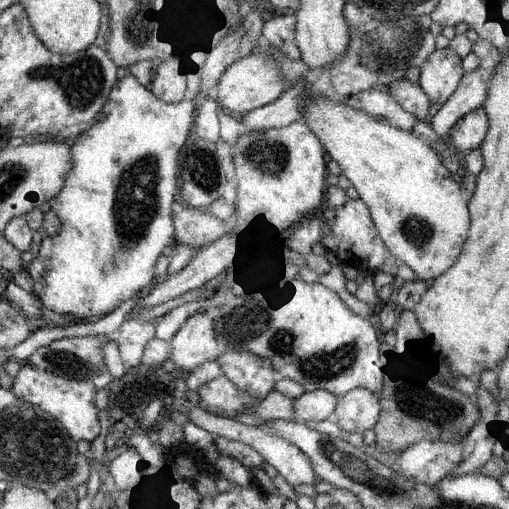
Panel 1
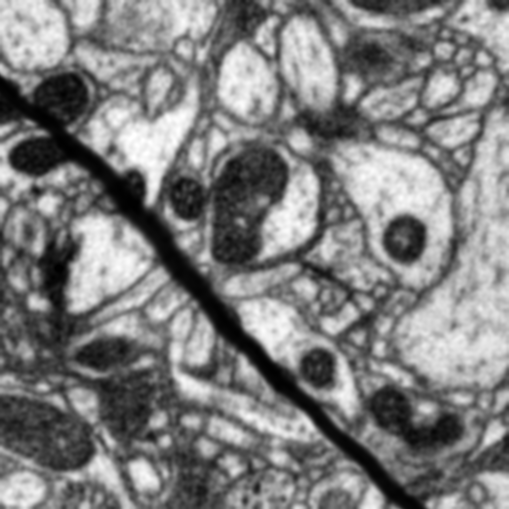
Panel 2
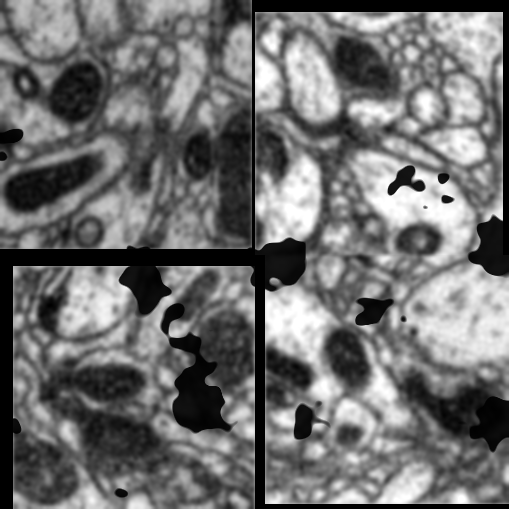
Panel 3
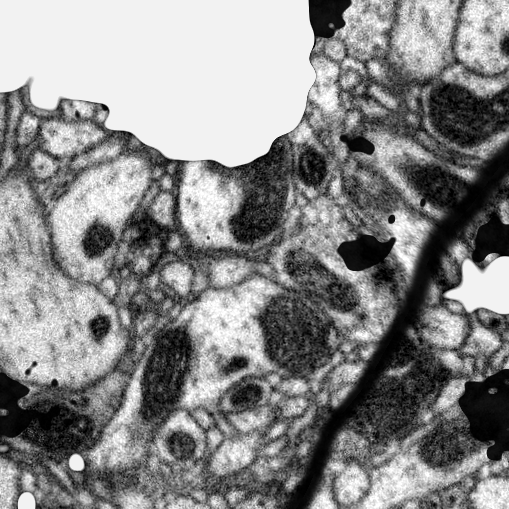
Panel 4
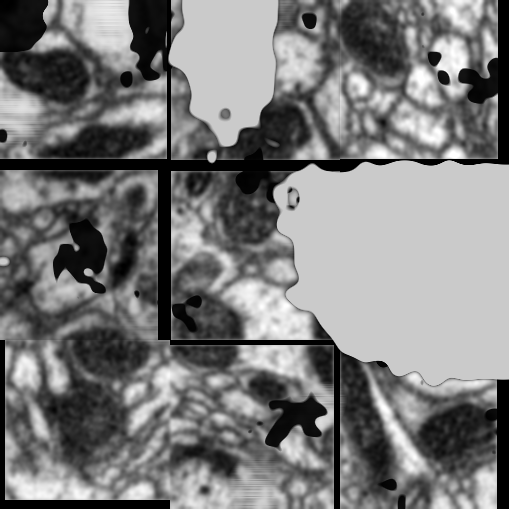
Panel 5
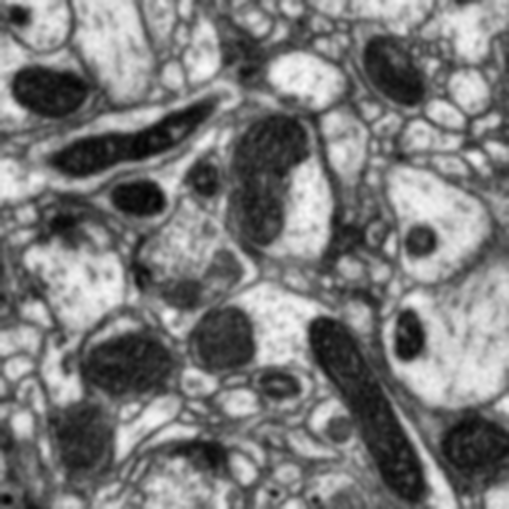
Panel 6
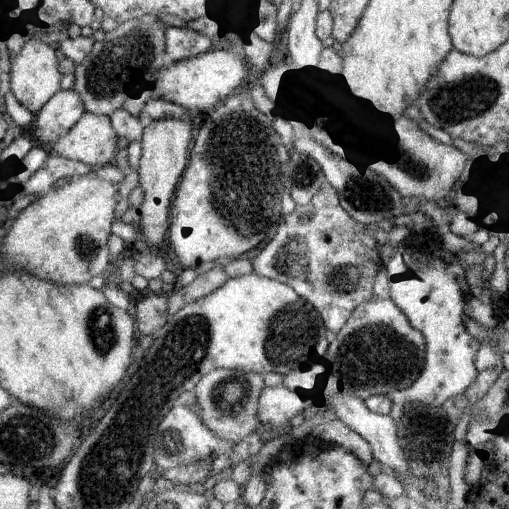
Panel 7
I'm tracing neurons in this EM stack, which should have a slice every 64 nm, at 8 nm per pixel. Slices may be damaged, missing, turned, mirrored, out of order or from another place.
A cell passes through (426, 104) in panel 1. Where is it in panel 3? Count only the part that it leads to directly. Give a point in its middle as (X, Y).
(367, 113)

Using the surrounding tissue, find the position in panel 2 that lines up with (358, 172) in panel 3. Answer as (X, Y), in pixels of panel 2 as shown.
(353, 176)

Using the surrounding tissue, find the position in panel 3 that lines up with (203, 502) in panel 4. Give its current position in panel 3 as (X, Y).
(328, 495)

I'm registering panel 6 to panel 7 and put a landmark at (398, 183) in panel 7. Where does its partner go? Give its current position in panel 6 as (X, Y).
(99, 178)

